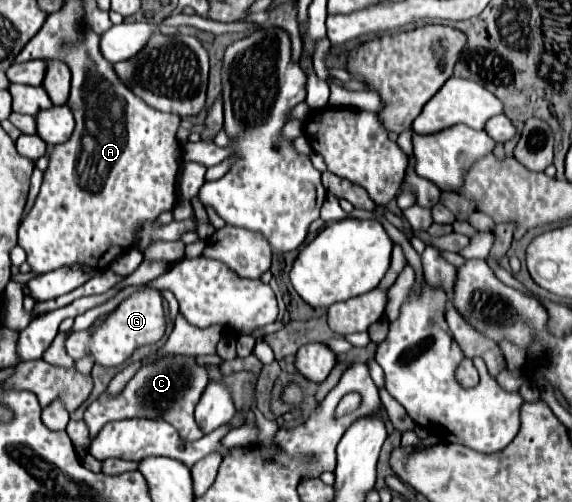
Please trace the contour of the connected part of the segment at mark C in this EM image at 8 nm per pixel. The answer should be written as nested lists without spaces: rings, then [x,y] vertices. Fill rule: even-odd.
[[[163,356],[155,362],[143,364],[135,376],[125,384],[125,388],[119,394],[103,392],[97,400],[93,400],[85,410],[85,424],[89,428],[89,438],[93,440],[101,428],[111,420],[127,420],[127,418],[163,418],[185,440],[199,440],[205,436],[205,432],[195,422],[195,406],[209,382],[207,368],[203,364],[197,364],[193,356]]]

